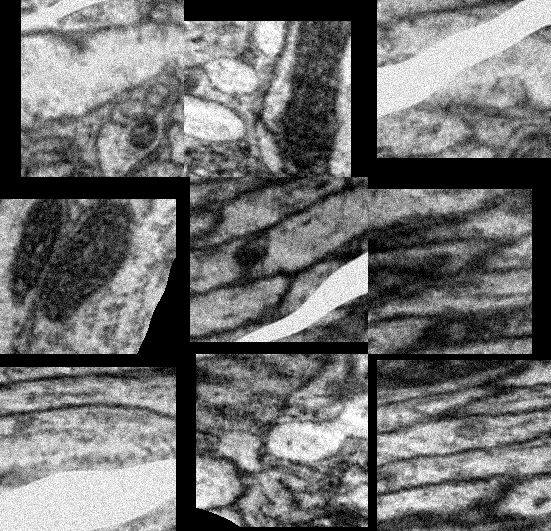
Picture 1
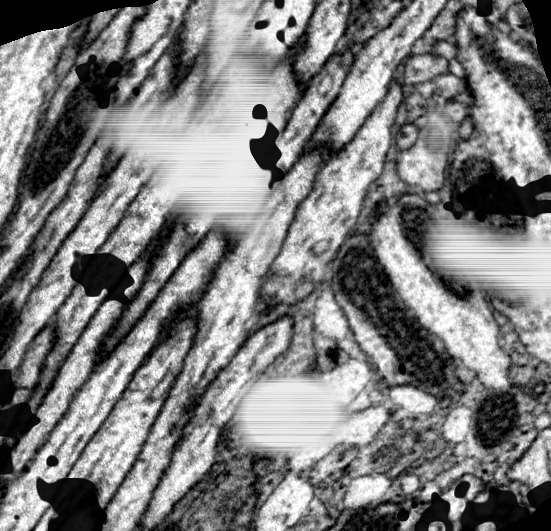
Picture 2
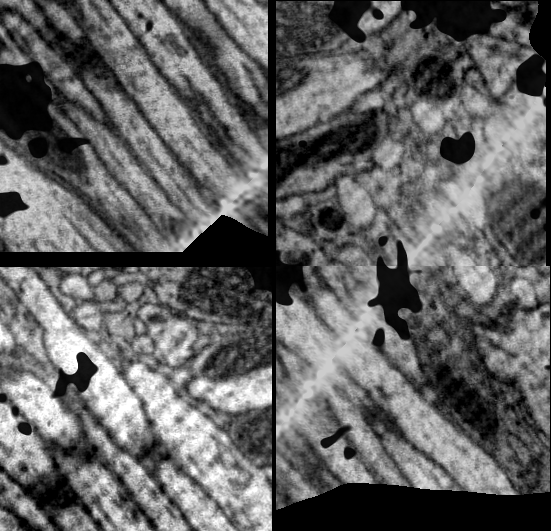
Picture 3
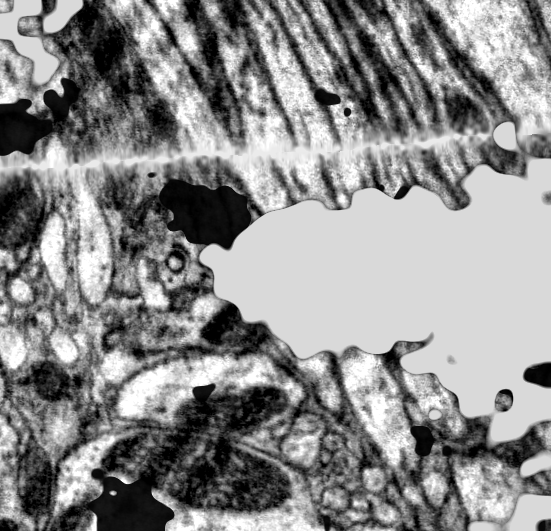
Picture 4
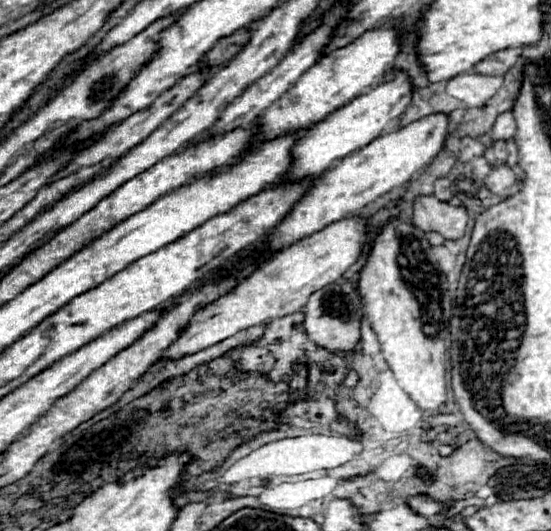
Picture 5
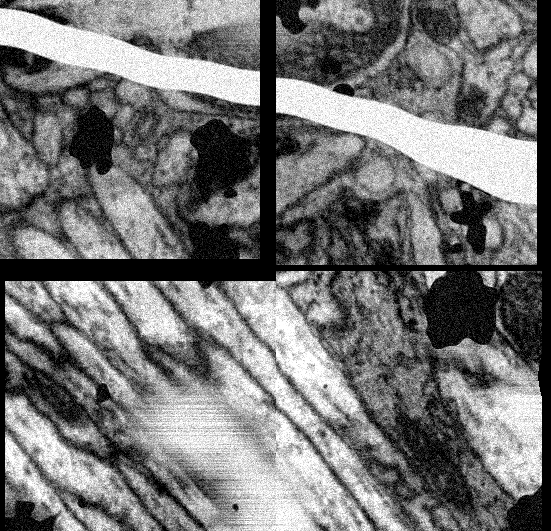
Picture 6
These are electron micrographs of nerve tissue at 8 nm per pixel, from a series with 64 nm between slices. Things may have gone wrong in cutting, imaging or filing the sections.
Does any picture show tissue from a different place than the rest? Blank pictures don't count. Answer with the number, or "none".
none

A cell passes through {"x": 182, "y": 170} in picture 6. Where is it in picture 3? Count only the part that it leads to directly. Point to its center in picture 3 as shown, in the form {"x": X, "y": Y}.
{"x": 173, "y": 334}

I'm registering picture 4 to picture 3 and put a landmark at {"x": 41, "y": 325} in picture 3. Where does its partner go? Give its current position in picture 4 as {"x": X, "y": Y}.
{"x": 424, "y": 485}

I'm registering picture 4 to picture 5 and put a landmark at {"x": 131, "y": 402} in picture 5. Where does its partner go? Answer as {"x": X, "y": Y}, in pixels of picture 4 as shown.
{"x": 151, "y": 104}

